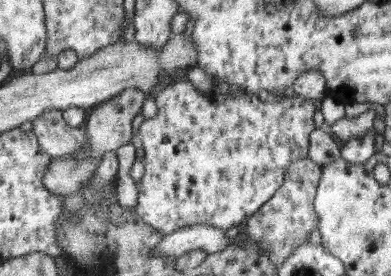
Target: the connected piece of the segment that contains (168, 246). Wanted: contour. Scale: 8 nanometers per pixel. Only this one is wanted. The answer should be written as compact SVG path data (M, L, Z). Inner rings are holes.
M210 224L179 228L176 232L165 235L164 240L155 249L155 255L177 260L194 250L205 250L210 254L222 252L233 242L232 238L226 237L225 231Z

